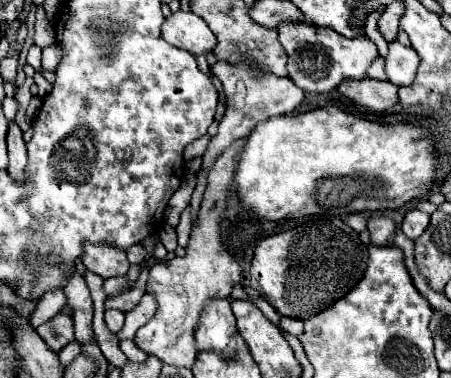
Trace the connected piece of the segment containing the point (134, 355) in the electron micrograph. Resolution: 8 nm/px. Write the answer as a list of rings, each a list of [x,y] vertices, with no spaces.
[[[122,339],[120,341],[120,349],[122,349],[122,353],[130,359],[130,361],[146,361],[148,357],[144,357],[136,347],[134,347],[134,341],[130,341],[130,339]]]

